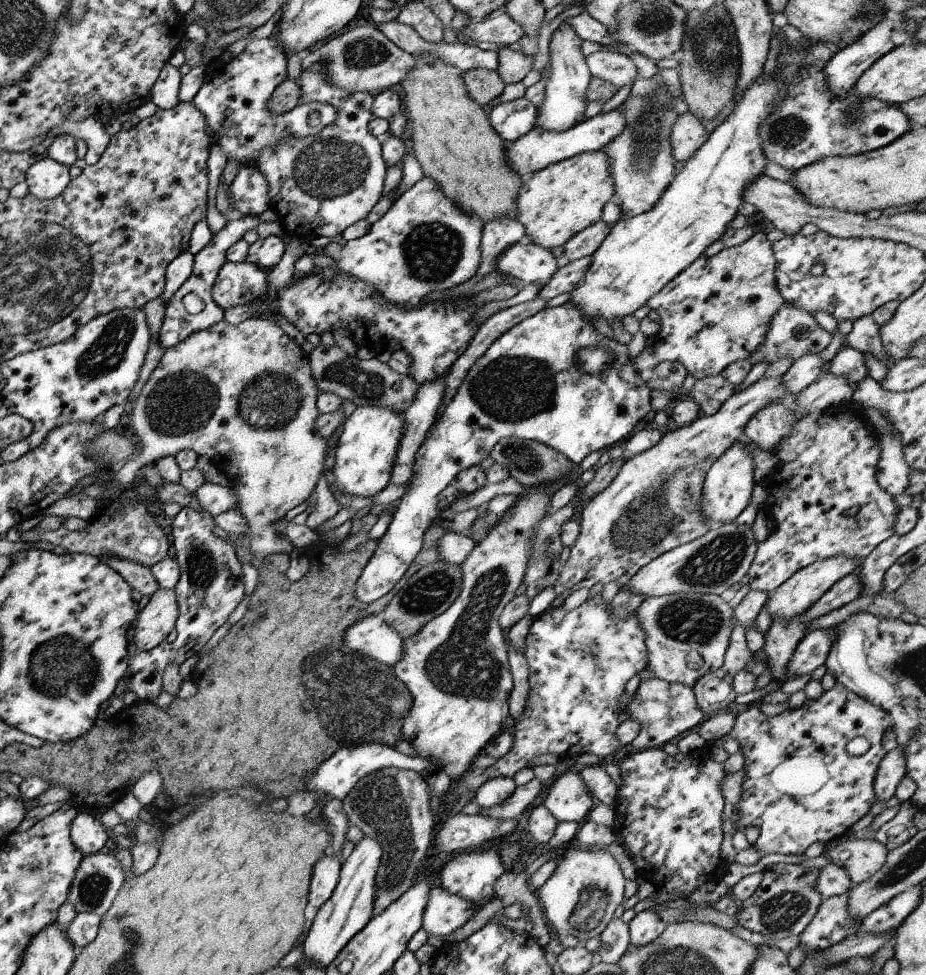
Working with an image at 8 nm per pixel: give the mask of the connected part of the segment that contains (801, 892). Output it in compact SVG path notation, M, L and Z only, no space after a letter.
M778 864L770 865L763 870L764 878L748 900L739 903L736 918L740 926L760 932L770 939L782 940L790 936L799 936L810 920L814 918L818 906L823 901L822 894L816 888L819 868L804 868L801 865Z

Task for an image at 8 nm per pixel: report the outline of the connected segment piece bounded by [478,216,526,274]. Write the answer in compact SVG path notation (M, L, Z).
M494 218L486 222L483 228L480 245L480 266L478 274L487 274L496 271L498 256L510 248L512 244L525 240L526 231L517 218Z

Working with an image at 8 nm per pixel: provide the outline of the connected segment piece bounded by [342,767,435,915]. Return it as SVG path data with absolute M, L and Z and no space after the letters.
M390 767L360 778L342 800L350 824L361 828L366 836L375 837L381 846L382 860L375 880L374 915L384 912L415 883L424 862L428 860L426 852L432 844L435 826L430 812L430 795L423 774Z

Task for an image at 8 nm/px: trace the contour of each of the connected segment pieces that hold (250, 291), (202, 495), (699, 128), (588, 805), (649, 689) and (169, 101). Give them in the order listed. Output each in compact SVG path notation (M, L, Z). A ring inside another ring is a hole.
M248 260L241 263L226 261L221 266L218 278L212 287L212 298L223 311L235 306L246 306L246 304L252 305L256 301L260 302L260 300L264 300L264 296L268 292L268 273Z
M206 481L194 492L200 508L213 517L228 510L237 510L236 492L231 486L225 487Z
M692 112L679 115L676 124L672 126L670 142L672 142L672 156L678 162L690 160L700 146L708 140L709 133L697 116Z
M568 771L549 784L548 794L541 803L558 822L583 823L596 805L579 772Z
M656 676L640 682L625 712L630 714L630 718L638 722L641 727L638 736L628 746L634 752L646 750L646 748L662 748L670 740L696 728L706 719L704 712L698 708L692 687L666 682Z
M170 62L164 64L158 80L151 88L149 98L162 110L170 110L180 102L178 100L178 90L181 84L181 75L178 69Z

